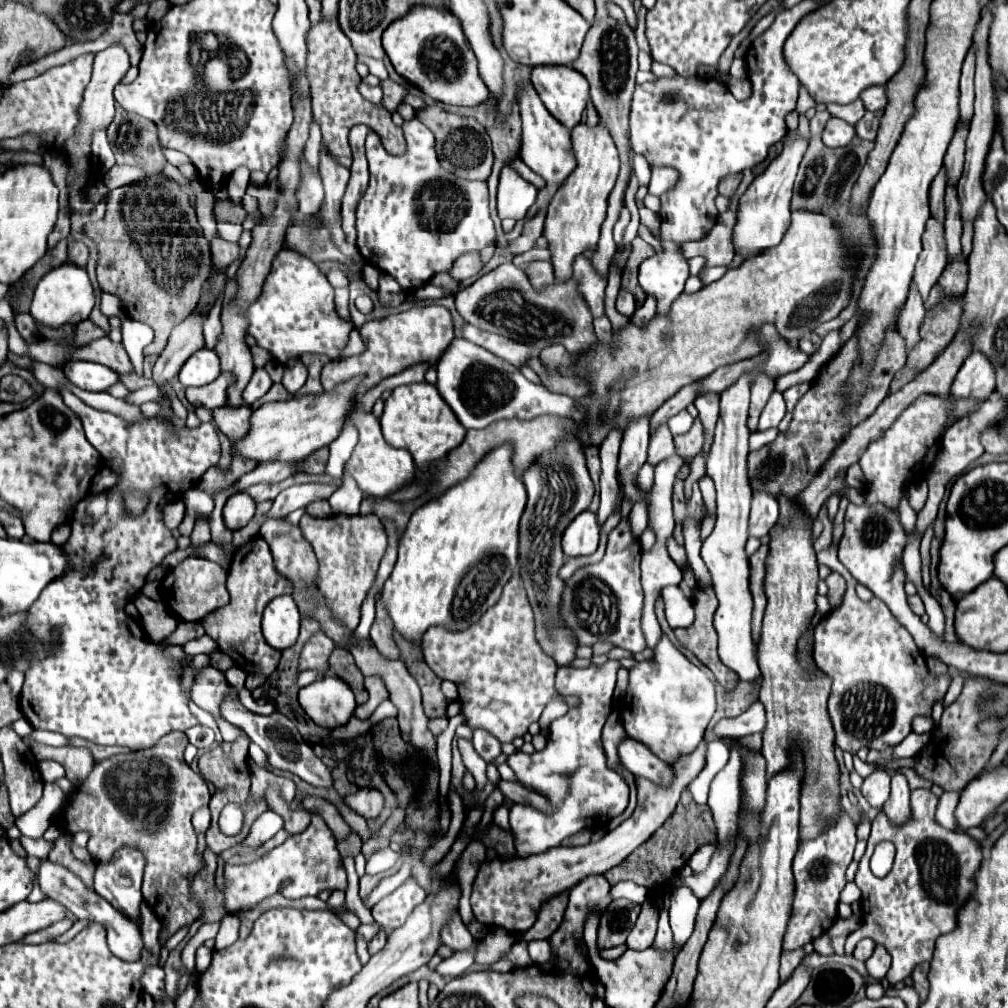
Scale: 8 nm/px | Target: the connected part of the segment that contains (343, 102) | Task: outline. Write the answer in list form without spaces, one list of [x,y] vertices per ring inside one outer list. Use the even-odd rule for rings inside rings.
[[[333,16],[333,20],[321,20],[319,24],[311,26],[307,48],[309,48],[307,72],[309,72],[309,84],[311,84],[311,96],[313,96],[313,116],[315,116],[315,122],[319,124],[319,128],[321,128],[323,144],[325,144],[327,152],[341,166],[350,168],[349,130],[355,124],[365,124],[373,132],[377,132],[388,152],[391,152],[391,154],[405,154],[403,130],[393,123],[391,112],[383,106],[371,104],[357,90],[359,74],[355,70],[355,62],[357,62],[355,50],[353,50],[349,38],[339,28],[337,16]]]

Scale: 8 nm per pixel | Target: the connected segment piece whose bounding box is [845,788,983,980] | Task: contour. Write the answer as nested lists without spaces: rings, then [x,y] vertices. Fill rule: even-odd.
[[[927,788],[911,792],[911,820],[901,828],[889,824],[883,812],[871,824],[871,836],[863,860],[859,862],[855,884],[861,888],[861,914],[863,926],[847,936],[845,954],[851,956],[855,944],[871,932],[889,934],[889,948],[893,948],[893,962],[901,962],[901,980],[911,976],[913,968],[921,962],[931,962],[935,940],[957,926],[957,910],[973,892],[973,874],[981,864],[981,848],[977,840],[967,834],[945,830],[935,822],[937,796]],[[881,840],[895,844],[895,862],[885,878],[877,878],[869,870],[869,858]]]

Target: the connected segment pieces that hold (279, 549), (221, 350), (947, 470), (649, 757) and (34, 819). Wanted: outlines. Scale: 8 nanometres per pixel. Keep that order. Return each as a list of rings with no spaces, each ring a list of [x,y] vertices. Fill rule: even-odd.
[[[285,518],[265,520],[265,524],[261,526],[261,532],[259,532],[259,534],[261,534],[261,538],[265,538],[267,544],[271,546],[271,552],[273,552],[277,570],[293,582],[293,586],[295,586],[293,598],[295,598],[295,602],[299,604],[301,616],[303,616],[303,618],[309,618],[309,610],[313,608],[313,588],[317,588],[317,586],[315,586],[317,560],[315,560],[315,554],[313,554],[311,544],[303,538],[299,526],[291,526]]]
[[[229,306],[221,314],[221,324],[223,324],[223,332],[219,336],[215,352],[221,360],[221,372],[231,372],[235,376],[233,388],[229,388],[227,406],[239,408],[243,404],[241,392],[247,386],[247,382],[251,380],[251,374],[255,370],[251,352],[245,344],[249,324],[243,316],[237,314],[237,310],[233,310]]]
[[[995,390],[995,392],[993,392],[993,394],[983,402],[983,406],[981,406],[975,414],[971,414],[971,416],[967,416],[967,418],[961,418],[959,422],[955,422],[955,424],[945,432],[945,436],[943,436],[943,448],[941,448],[941,452],[937,454],[937,460],[933,462],[933,466],[931,466],[931,470],[929,470],[929,474],[927,474],[929,498],[927,498],[925,508],[917,514],[915,534],[923,536],[925,528],[935,520],[935,516],[937,516],[937,508],[939,508],[939,502],[941,502],[941,498],[943,498],[943,494],[945,494],[945,486],[947,486],[947,482],[949,482],[951,478],[963,474],[963,470],[965,470],[973,460],[977,460],[977,458],[983,454],[983,446],[981,446],[981,442],[979,442],[981,430],[983,430],[987,424],[995,422],[997,418],[1003,418],[1005,408],[1007,408],[1007,402],[1005,402],[1003,396]]]
[[[625,738],[621,742],[619,756],[623,766],[635,776],[645,776],[647,780],[653,780],[653,784],[657,786],[669,786],[673,782],[671,766],[661,762],[657,756],[653,756],[649,748],[631,738]]]
[[[45,784],[39,804],[17,818],[17,828],[21,830],[23,836],[41,838],[43,832],[49,828],[49,824],[55,820],[55,816],[61,812],[65,802],[67,796],[57,784]]]

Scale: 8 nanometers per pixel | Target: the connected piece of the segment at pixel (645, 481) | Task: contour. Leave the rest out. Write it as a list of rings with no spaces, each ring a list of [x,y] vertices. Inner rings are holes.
[[[643,464],[643,468],[639,470],[635,482],[641,486],[641,490],[649,490],[649,486],[653,486],[653,466]]]

